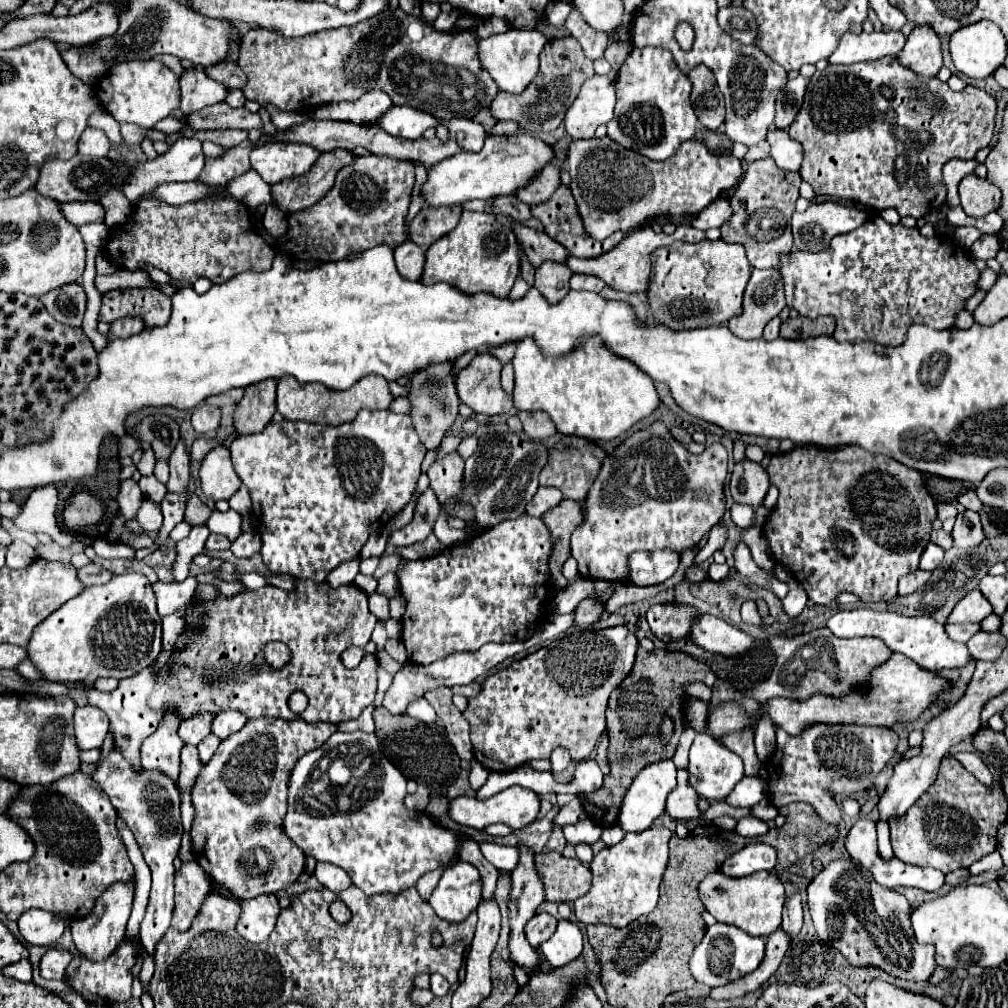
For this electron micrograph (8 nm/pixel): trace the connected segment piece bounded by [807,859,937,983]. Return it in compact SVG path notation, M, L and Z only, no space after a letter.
M853 861L829 863L807 887L807 905L819 937L833 937L833 947L851 967L879 967L895 979L927 981L933 973L933 947L921 947L913 939L907 899L873 881L869 871Z

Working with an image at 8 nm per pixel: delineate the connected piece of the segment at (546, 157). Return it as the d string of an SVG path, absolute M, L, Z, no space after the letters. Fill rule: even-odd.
M515 133L505 137L487 137L485 147L479 153L457 153L431 165L427 181L421 185L425 207L459 205L471 199L491 199L495 195L513 195L517 187L523 187L541 167L553 159L553 149L545 141L529 135Z

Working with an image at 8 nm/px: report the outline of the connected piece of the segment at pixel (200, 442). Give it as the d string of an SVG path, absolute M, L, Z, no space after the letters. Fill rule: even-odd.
M197 437L190 449L191 458L195 459L195 461L201 461L205 454L209 452L209 449L215 447L215 445L219 445L219 441L206 439L205 437Z

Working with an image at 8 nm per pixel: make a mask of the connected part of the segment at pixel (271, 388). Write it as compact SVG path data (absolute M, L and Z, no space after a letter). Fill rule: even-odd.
M267 379L265 383L255 383L245 389L243 399L235 407L233 427L237 435L259 433L275 413L275 379Z

